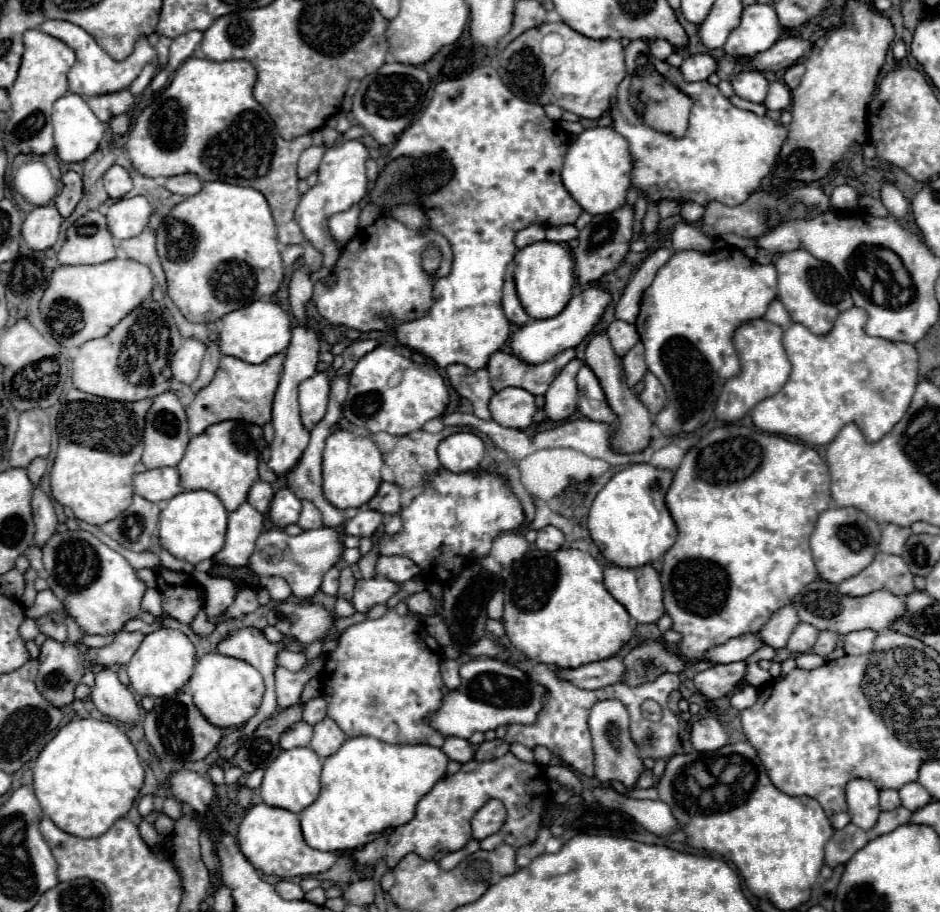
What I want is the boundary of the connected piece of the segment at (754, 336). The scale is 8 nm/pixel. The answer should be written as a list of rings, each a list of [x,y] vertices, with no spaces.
[[[751,320],[735,330],[735,348],[741,360],[741,374],[733,376],[725,382],[723,392],[717,400],[715,406],[715,416],[721,422],[739,422],[755,404],[761,400],[777,394],[783,386],[785,380],[789,378],[789,360],[785,356],[785,348],[781,344],[783,338],[783,328],[767,322],[767,320]]]

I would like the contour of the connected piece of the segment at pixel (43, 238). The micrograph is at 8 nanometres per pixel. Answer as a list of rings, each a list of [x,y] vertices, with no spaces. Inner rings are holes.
[[[55,206],[33,208],[21,226],[23,240],[33,250],[47,250],[57,242],[61,222],[63,218]]]

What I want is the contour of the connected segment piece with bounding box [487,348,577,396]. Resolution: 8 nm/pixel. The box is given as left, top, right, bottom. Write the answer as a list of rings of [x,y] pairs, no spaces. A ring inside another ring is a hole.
[[[569,348],[559,352],[555,358],[541,364],[527,364],[521,358],[509,352],[495,352],[489,358],[489,382],[495,392],[501,392],[507,386],[523,388],[531,394],[545,394],[557,374],[577,356],[577,348]]]

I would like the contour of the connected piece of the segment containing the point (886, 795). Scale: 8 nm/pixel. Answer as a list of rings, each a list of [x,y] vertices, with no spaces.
[[[881,790],[881,810],[895,810],[901,806],[897,790]]]

